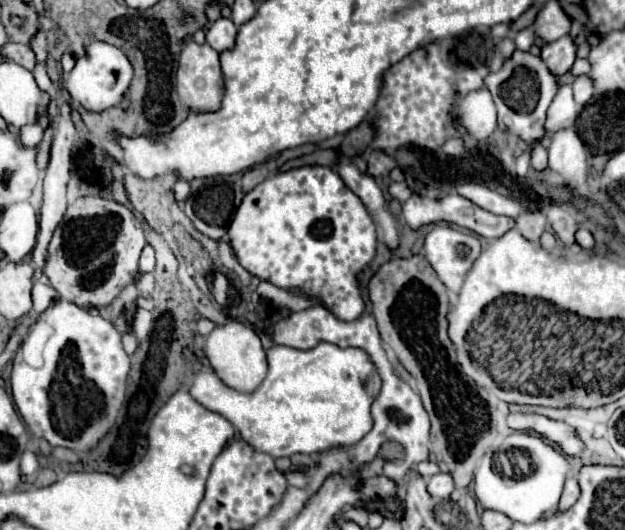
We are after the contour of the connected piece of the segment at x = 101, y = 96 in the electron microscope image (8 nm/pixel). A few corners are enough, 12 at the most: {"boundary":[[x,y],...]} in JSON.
{"boundary":[[93,41],[65,87],[101,113],[123,101],[133,79],[127,55]]}

